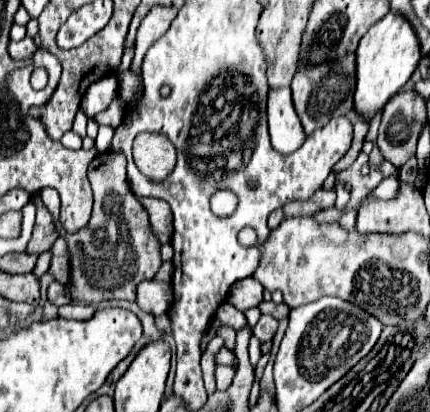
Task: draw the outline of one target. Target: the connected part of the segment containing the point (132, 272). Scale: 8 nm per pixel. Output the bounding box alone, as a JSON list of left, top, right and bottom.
[40,152,162,302]

